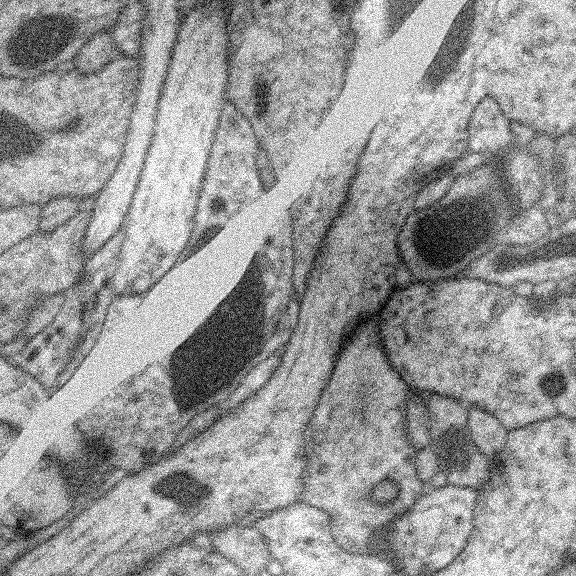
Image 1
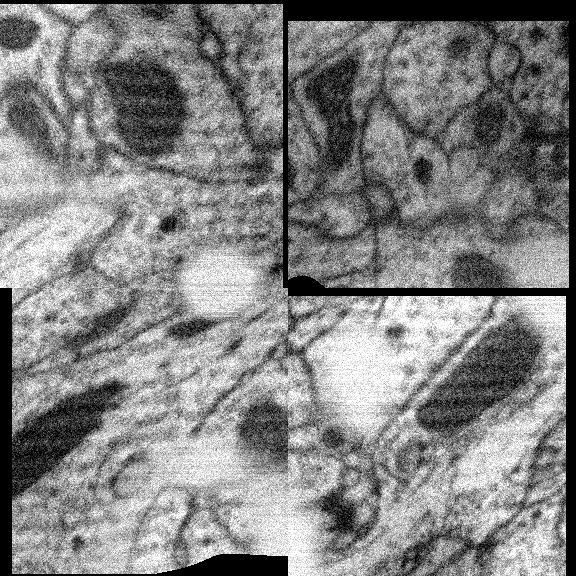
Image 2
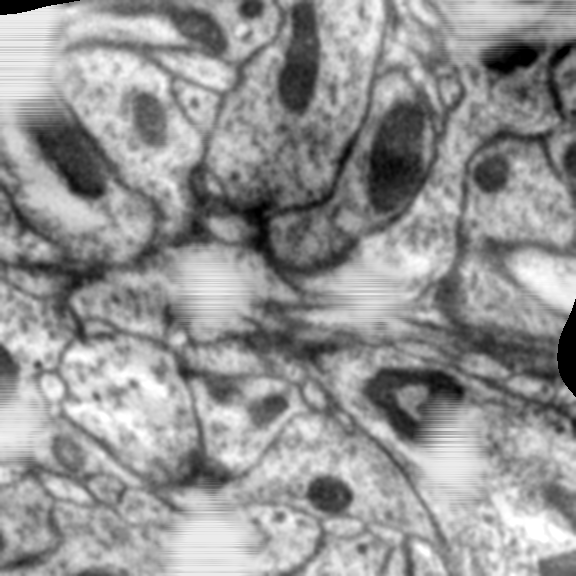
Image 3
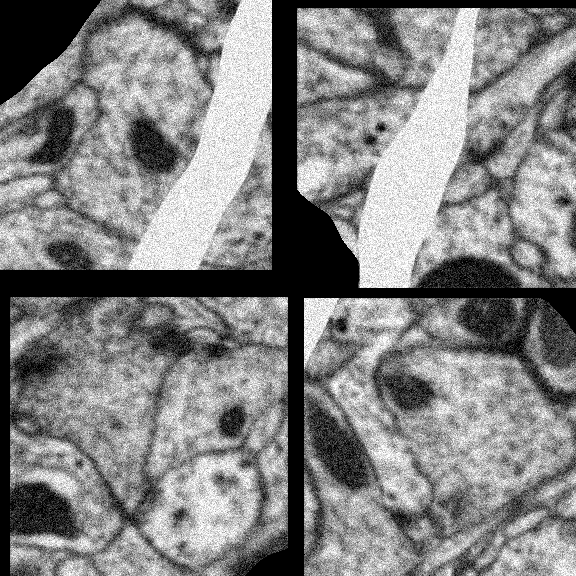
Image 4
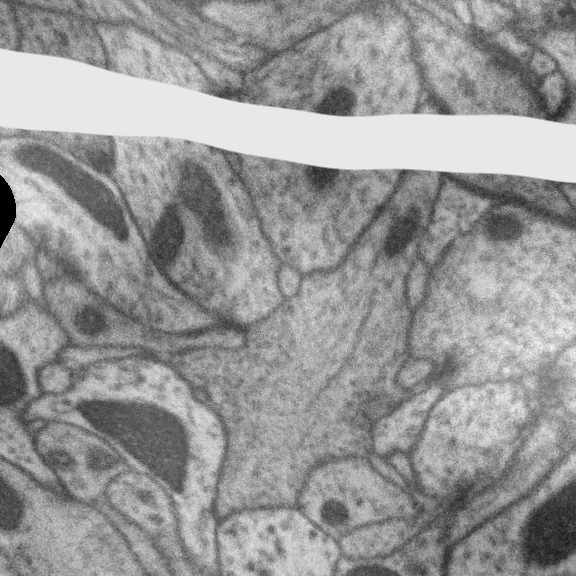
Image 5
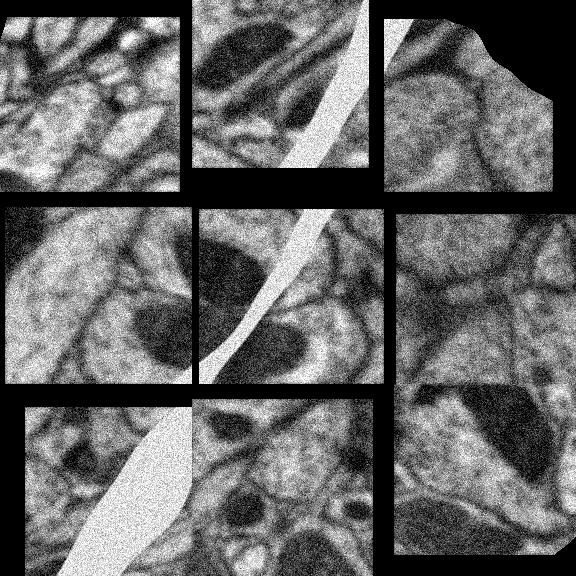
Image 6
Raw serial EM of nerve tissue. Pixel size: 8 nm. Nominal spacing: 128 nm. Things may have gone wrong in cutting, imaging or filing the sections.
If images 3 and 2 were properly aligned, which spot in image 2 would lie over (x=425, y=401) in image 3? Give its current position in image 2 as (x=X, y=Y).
(x=159, y=369)

